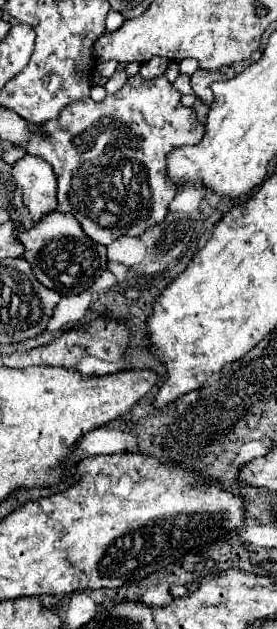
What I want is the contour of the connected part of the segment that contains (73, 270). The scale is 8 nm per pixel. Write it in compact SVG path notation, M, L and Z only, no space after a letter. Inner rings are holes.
M57 211L51 213L45 221L41 221L37 229L21 233L21 243L25 245L23 257L31 263L35 277L59 295L77 295L89 289L95 283L95 279L107 269L105 247L95 243L83 231L75 229L75 225L69 227L69 223L77 223L77 219Z

